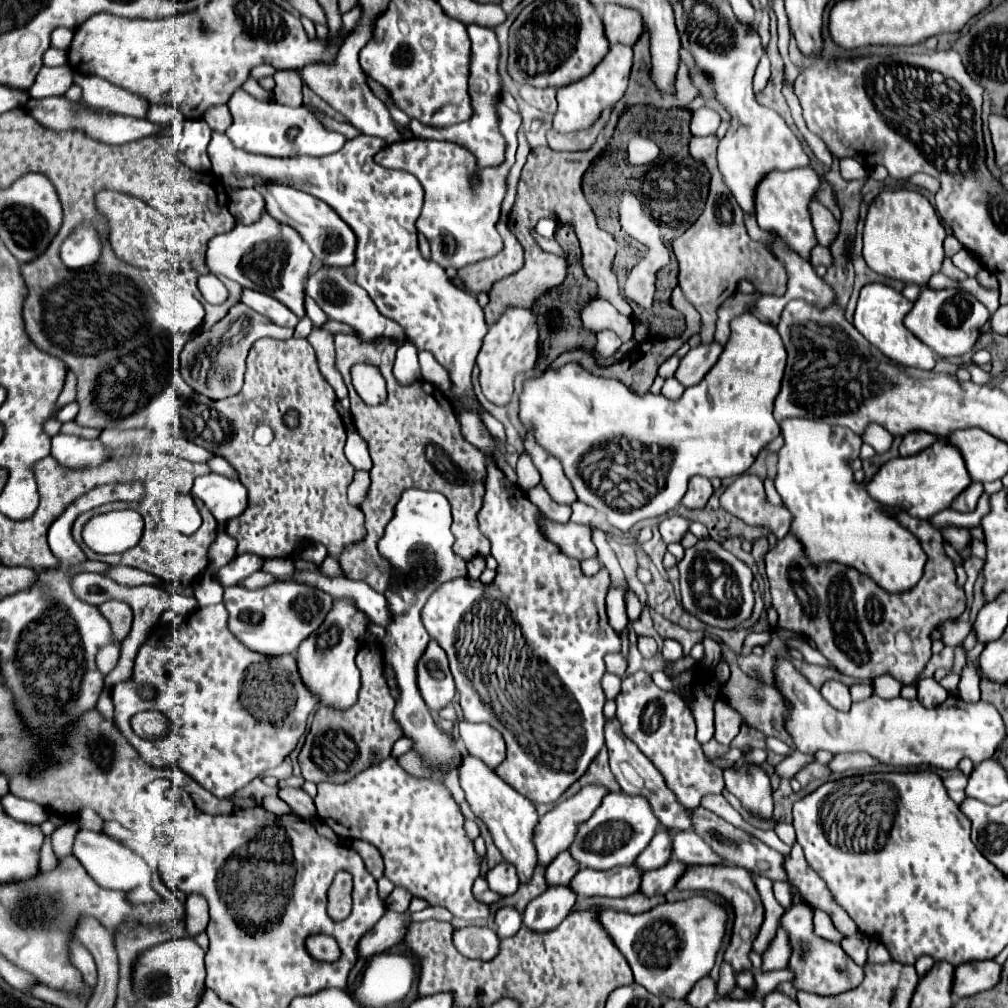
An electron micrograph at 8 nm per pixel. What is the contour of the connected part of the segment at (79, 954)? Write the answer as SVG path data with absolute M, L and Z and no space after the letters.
M74 939L74 941L70 943L70 957L72 957L72 963L74 963L76 968L82 973L86 987L88 987L90 991L94 991L96 981L98 981L98 979L96 979L98 973L96 973L96 963L94 963L90 952L80 944L80 941Z

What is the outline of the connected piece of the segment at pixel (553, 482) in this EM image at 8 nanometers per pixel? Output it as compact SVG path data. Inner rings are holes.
M532 431L526 433L524 439L524 451L532 457L532 463L536 465L536 469L542 475L542 483L546 487L546 491L550 493L550 497L556 503L564 503L564 505L572 505L576 501L576 495L572 491L570 481L566 479L562 465L556 457L552 457L544 447L536 445L536 439L532 439Z

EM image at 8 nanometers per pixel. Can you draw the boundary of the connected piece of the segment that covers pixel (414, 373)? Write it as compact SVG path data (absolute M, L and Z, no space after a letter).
M406 339L404 345L396 351L396 363L394 363L394 377L402 385L410 385L420 379L420 365L418 365L418 351L416 347Z

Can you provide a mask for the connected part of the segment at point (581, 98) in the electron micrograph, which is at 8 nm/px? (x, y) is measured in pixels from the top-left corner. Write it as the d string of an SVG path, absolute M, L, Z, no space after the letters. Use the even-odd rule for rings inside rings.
M612 45L608 55L598 63L598 67L588 77L558 89L558 111L554 115L554 127L560 131L582 131L592 127L606 107L614 107L622 99L628 87L630 67L632 67L632 47Z

